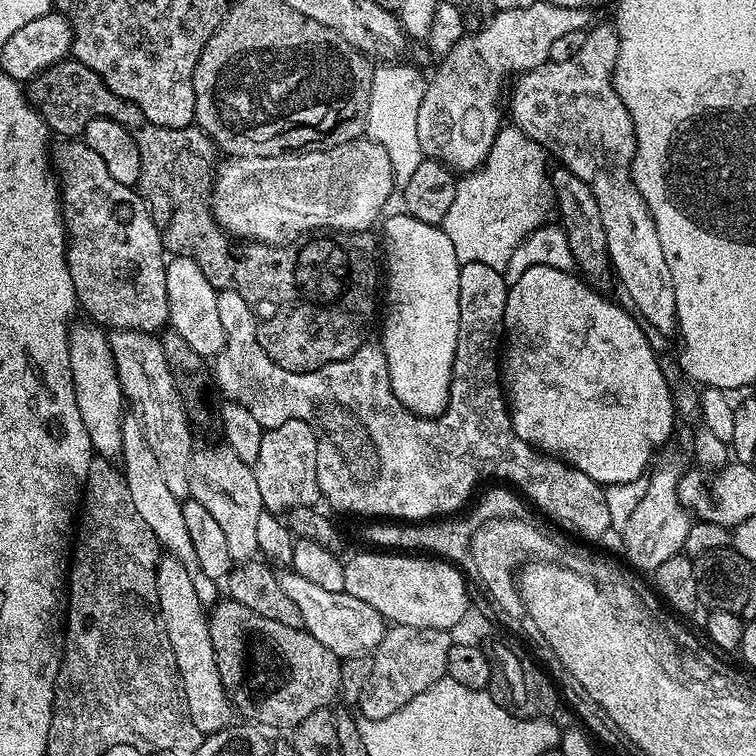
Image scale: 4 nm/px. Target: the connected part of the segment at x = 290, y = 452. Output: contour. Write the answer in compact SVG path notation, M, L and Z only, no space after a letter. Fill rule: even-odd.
M291 419L278 427L265 429L258 458L252 465L263 507L282 514L295 506L315 507L321 501L317 484L317 438L309 424Z

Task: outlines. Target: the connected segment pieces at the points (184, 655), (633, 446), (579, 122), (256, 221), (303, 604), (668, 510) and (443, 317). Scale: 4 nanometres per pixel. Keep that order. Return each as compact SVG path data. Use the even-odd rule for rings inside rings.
M169 554L161 555L156 564L156 589L160 617L170 638L174 662L178 662L178 670L194 726L198 726L198 730L205 734L227 728L233 723L234 709L222 686L222 678L218 674L218 662L214 658L214 646L210 642L208 612L205 604L194 591L194 582L186 566L182 566L178 558Z
M530 266L530 270L526 270L526 274L518 278L518 282L510 285L506 298L502 337L502 387L506 393L508 407L512 414L512 425L518 438L532 445L537 452L552 456L562 461L563 464L569 464L571 468L582 470L582 474L596 481L597 485L607 486L634 482L649 471L648 463L651 462L652 455L672 436L672 423L676 420L676 408L672 405L672 392L668 389L668 380L664 377L663 370L660 369L660 360L656 357L651 342L648 341L647 334L649 333L645 325L615 299L603 300L600 296L603 295L597 289L589 286L579 275L572 272L554 270L554 266Z
M611 23L598 24L584 32L584 41L582 46L578 46L579 56L576 56L575 60L570 60L568 63L547 62L538 65L537 68L523 73L515 81L516 114L514 116L524 116L524 127L521 130L528 128L525 133L532 140L541 146L546 146L549 153L557 152L560 155L559 163L569 168L575 176L582 178L582 182L590 186L598 202L598 214L602 214L602 226L606 230L611 271L618 284L620 280L619 287L630 294L635 311L642 317L643 323L649 329L657 328L660 332L675 333L676 303L670 270L662 254L662 242L658 242L654 218L642 194L638 194L632 181L632 158L636 153L634 126L622 98L616 92L616 87L612 85L612 75L616 69L616 58L620 49L620 33ZM536 88L544 88L544 112L540 112L540 120L536 120Z
M380 144L377 148L364 148L364 152L368 152L368 156L364 156L364 160L368 160L368 164L336 164L336 160L340 160L340 156L336 156L336 152L332 152L329 148L301 150L295 154L285 154L282 156L234 156L225 159L225 164L223 161L219 165L218 171L215 173L212 181L212 190L210 193L212 217L216 219L216 223L229 236L241 242L259 242L262 244L278 244L287 241L289 238L296 238L299 232L308 232L311 228L320 228L316 230L331 230L332 232L363 232L371 229L373 227L371 224L376 219L378 219L377 221L381 219L380 211L383 210L384 203L387 202L392 188L394 189L394 181L392 179L390 158L386 158L386 150L382 150Z
M291 570L281 571L279 578L282 591L292 599L294 606L298 606L298 614L302 614L303 627L318 642L322 642L326 649L332 651L339 658L360 656L363 652L368 652L367 654L375 653L376 647L380 645L384 637L386 621L382 614L378 614L378 610L374 610L374 606L362 602L362 598L354 598L346 591L335 592L330 590L332 600L328 600L328 590L321 590L318 594L320 598L310 596L310 600L304 600L304 596L314 592L317 584L302 578L302 574ZM322 594L326 594L326 598Z
M664 464L656 473L654 472L651 473L648 480L646 494L642 494L642 502L638 502L638 506L634 506L634 512L622 525L624 552L628 555L627 563L644 574L650 574L655 568L662 566L662 562L666 562L666 558L681 555L690 527L690 519L688 520L690 512L680 504L677 492L682 468L676 464Z
M407 214L402 218L383 221L382 260L388 263L388 313L384 316L384 329L380 332L378 343L384 350L390 386L398 402L417 416L439 416L448 405L454 350L458 346L458 274L461 264L443 227L418 222L418 218Z

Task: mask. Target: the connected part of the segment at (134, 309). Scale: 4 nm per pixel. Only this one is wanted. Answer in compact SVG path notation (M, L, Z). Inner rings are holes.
M72 138L67 142L60 142L54 148L54 175L58 181L58 191L60 194L60 215L64 218L64 235L68 237L68 269L70 270L70 278L74 282L74 290L76 291L77 305L85 312L87 319L93 325L103 326L108 330L125 328L126 330L134 330L135 332L149 332L151 334L159 333L159 328L169 323L168 318L168 287L166 286L166 278L168 277L168 269L166 267L166 249L158 226L154 226L152 215L148 209L148 205L144 203L144 199L140 197L139 191L135 187L132 188L128 184L123 184L118 177L115 176L113 169L104 161L102 154L98 154L88 144L81 142L79 139Z

